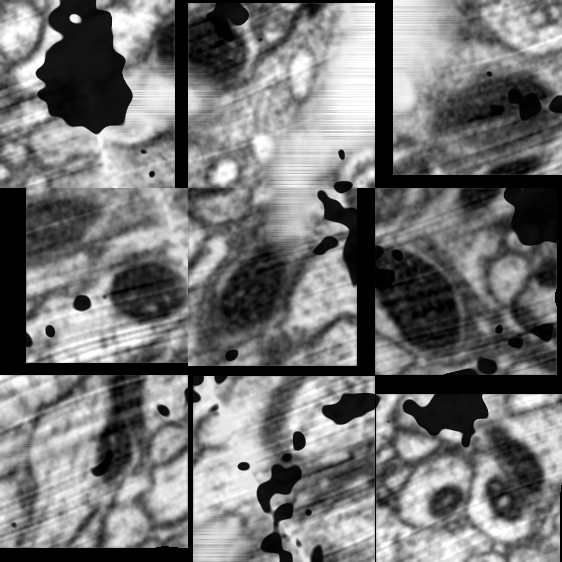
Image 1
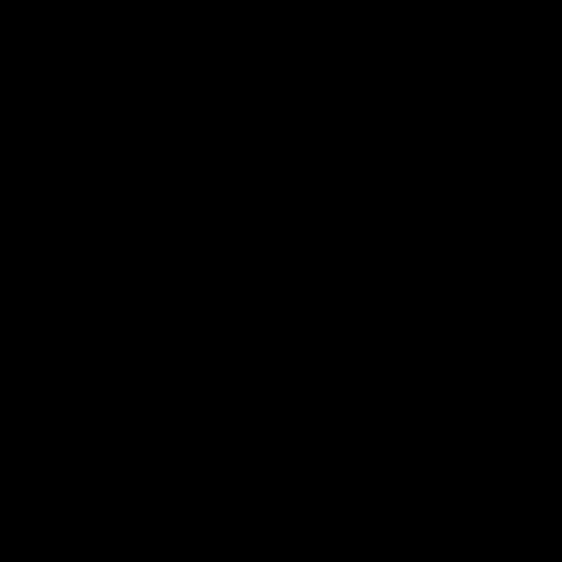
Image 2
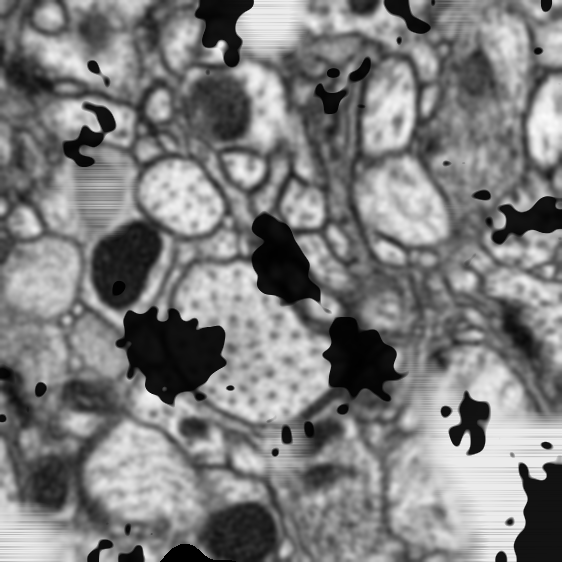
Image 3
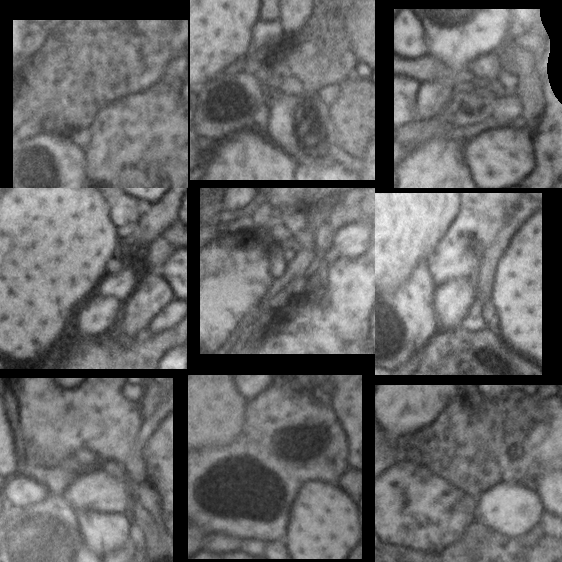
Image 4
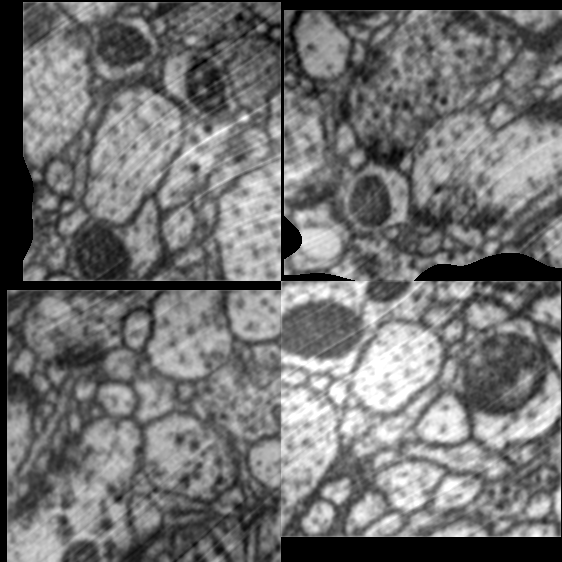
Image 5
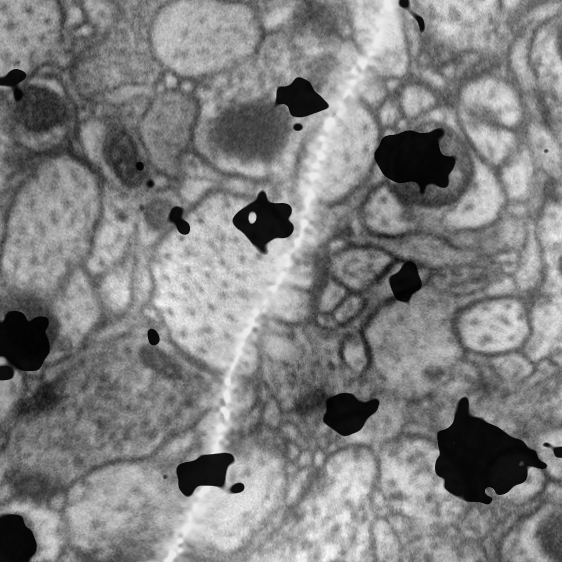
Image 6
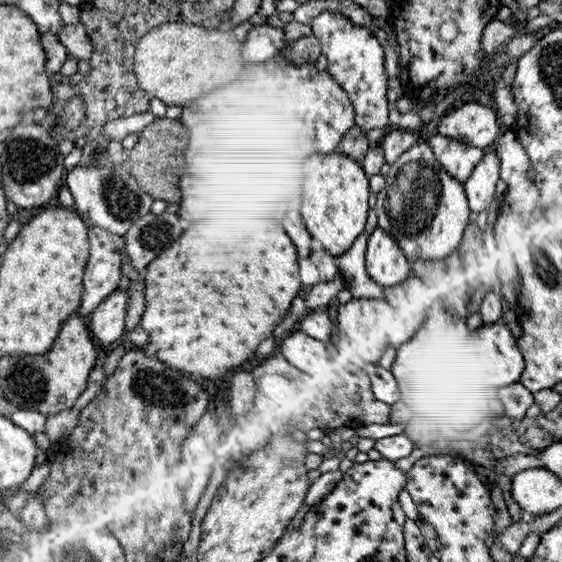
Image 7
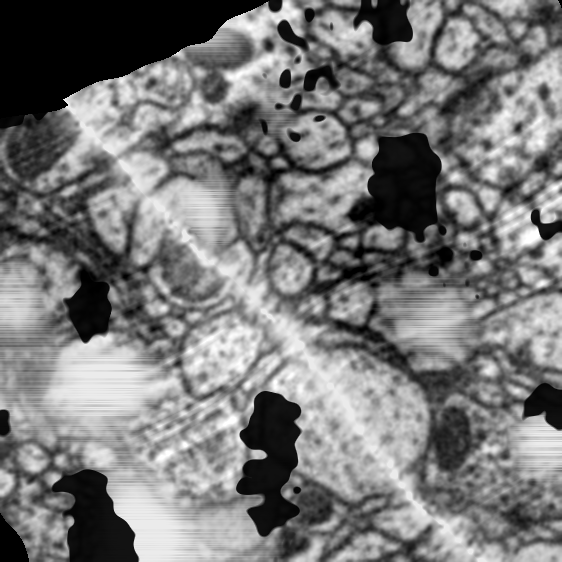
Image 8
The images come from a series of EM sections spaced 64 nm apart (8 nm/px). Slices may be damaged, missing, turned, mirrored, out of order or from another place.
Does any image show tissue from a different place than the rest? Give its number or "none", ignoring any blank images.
1

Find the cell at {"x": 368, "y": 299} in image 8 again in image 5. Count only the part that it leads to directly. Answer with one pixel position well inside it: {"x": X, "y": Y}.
{"x": 318, "y": 520}

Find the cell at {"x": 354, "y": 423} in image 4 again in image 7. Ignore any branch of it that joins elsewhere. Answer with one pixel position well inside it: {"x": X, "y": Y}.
{"x": 357, "y": 60}

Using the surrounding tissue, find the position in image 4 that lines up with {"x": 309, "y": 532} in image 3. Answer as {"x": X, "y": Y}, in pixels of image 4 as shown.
{"x": 66, "y": 35}

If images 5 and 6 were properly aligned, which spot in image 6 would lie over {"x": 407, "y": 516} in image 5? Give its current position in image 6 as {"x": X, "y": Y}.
{"x": 364, "y": 299}

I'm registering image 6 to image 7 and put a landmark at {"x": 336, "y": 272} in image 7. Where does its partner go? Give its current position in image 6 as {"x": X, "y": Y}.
{"x": 326, "y": 221}

